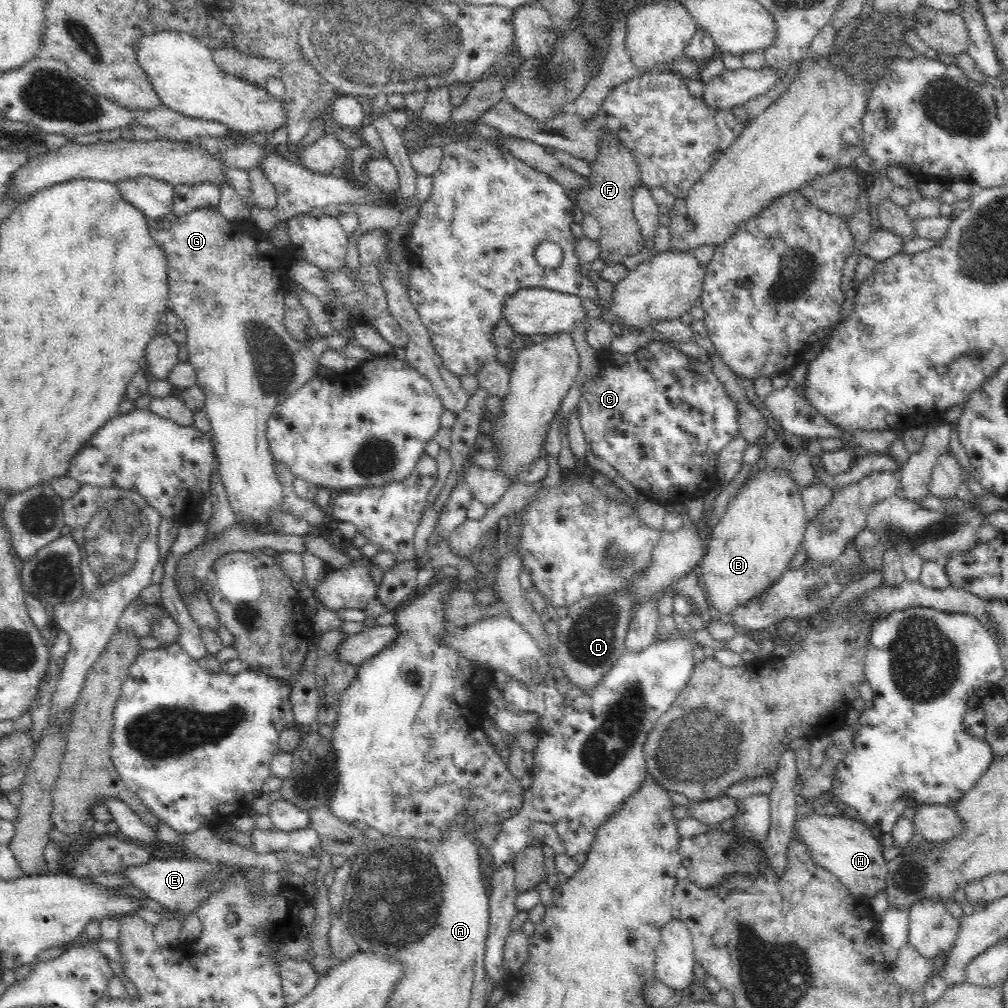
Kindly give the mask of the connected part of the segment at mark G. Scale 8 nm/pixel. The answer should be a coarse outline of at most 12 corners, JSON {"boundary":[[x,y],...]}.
{"boundary":[[218,205],[147,218],[237,522],[286,493],[276,405],[331,348],[284,328],[289,264],[345,266],[350,230]]}

